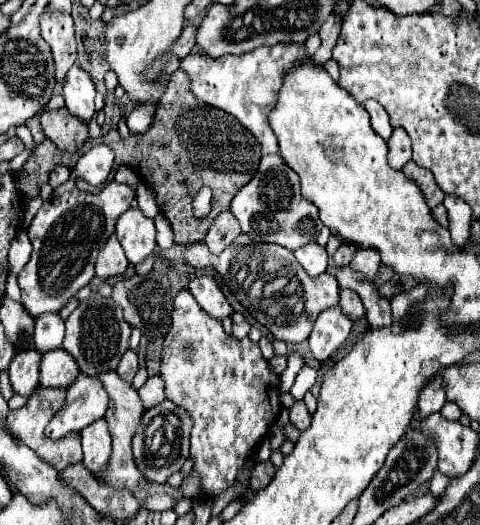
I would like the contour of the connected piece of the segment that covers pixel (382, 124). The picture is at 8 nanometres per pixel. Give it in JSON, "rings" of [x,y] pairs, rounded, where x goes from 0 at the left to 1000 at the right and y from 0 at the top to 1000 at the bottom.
{"rings":[[[777,190],[760,194],[756,206],[760,206],[760,210],[769,213],[769,221],[773,221],[773,240],[777,240],[777,248],[781,248],[798,267],[806,267],[806,263],[815,259],[819,244],[815,244],[815,236],[810,236],[810,221],[802,217],[802,210],[798,210],[785,194],[777,194]]]}

